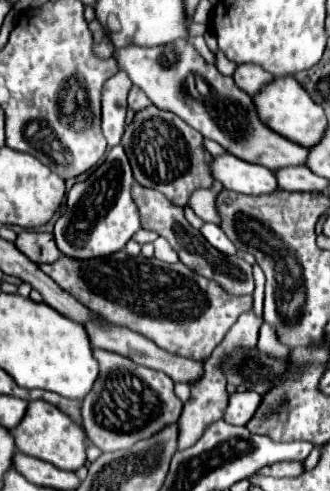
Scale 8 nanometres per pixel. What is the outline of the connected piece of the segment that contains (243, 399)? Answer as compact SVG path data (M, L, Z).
M236 391L230 395L230 403L226 407L226 423L232 425L246 425L254 415L256 407L260 405L260 395L256 391Z

